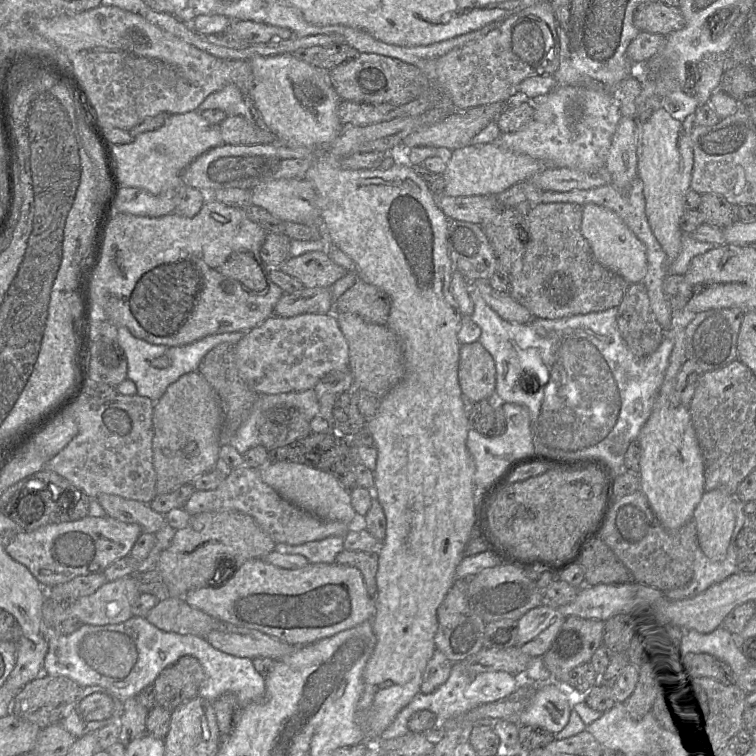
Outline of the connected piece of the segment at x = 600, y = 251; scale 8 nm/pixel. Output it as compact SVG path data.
M597 204L584 205L581 233L600 264L623 277L629 284L643 282L647 273L646 246L613 211Z

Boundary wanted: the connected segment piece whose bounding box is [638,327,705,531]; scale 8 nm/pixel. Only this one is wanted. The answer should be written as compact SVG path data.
M673 327L665 337L671 338L674 346L669 364L652 412L640 430L640 489L661 522L670 531L677 531L692 520L694 511L705 492L704 460L687 406L673 406L670 394L676 383L677 374L686 360L685 328Z

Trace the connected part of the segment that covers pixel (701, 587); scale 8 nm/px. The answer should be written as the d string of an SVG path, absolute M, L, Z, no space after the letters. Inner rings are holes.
M736 499L736 523L725 559L722 561L710 560L700 548L697 540L692 580L681 588L664 591L663 594L666 598L681 600L693 597L738 572L736 541L738 534L747 522L744 504L741 500Z

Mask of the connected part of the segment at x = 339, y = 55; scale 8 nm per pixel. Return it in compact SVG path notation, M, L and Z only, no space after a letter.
M334 44L330 46L313 46L299 49L292 55L322 71L329 72L333 68L356 58L360 53L347 44Z

